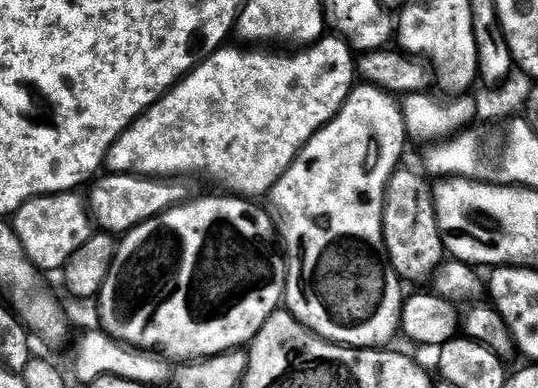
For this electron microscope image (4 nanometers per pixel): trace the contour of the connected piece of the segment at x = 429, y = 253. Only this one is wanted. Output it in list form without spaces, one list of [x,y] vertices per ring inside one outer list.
[[[398,169],[390,175],[385,190],[383,225],[387,253],[395,273],[406,284],[432,280],[447,259],[445,241],[437,224],[431,183],[424,174],[421,175]]]

